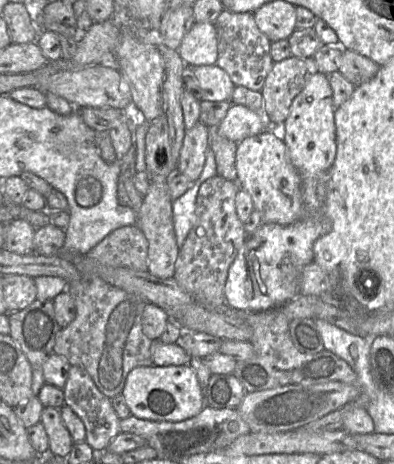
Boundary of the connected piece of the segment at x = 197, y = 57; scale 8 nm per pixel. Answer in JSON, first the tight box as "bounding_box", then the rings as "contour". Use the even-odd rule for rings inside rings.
{"bounding_box":[179,23,218,68],"contour":[[[195,23],[184,36],[179,55],[188,68],[215,65],[218,59],[217,32],[213,23]]]}

